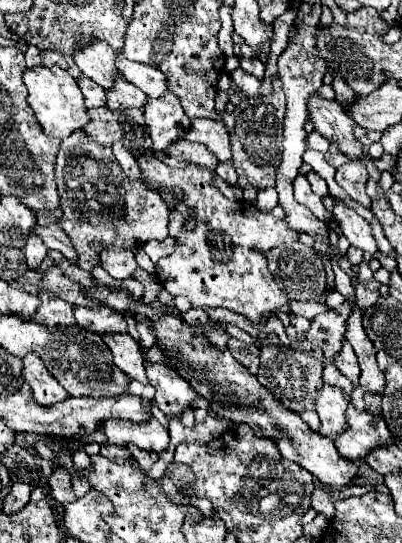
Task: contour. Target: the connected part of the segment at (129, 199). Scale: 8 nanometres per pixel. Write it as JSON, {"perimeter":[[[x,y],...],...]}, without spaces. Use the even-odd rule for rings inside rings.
{"perimeter":[[[75,131],[61,141],[55,177],[61,197],[59,207],[63,211],[59,227],[69,233],[69,239],[79,253],[81,269],[91,271],[99,265],[99,253],[105,247],[137,247],[168,236],[170,211],[161,195],[149,189],[145,179],[131,181],[125,177],[119,163],[113,163],[111,149],[91,141],[87,133]]]}

